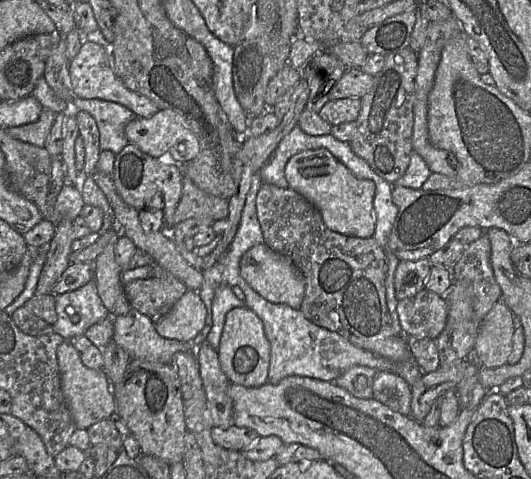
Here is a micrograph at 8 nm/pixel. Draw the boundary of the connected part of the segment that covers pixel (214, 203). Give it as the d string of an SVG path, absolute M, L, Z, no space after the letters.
M183 174L183 190L180 202L172 217L172 224L165 229L192 218L211 218L214 221L227 219L229 214L228 200L213 196L200 188Z

